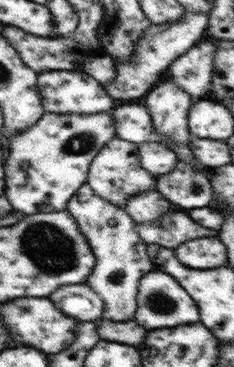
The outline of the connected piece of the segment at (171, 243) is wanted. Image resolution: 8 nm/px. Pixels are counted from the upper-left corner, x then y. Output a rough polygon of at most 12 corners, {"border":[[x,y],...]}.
{"border":[[184,213],[136,223],[146,245],[172,247],[218,235]]}

